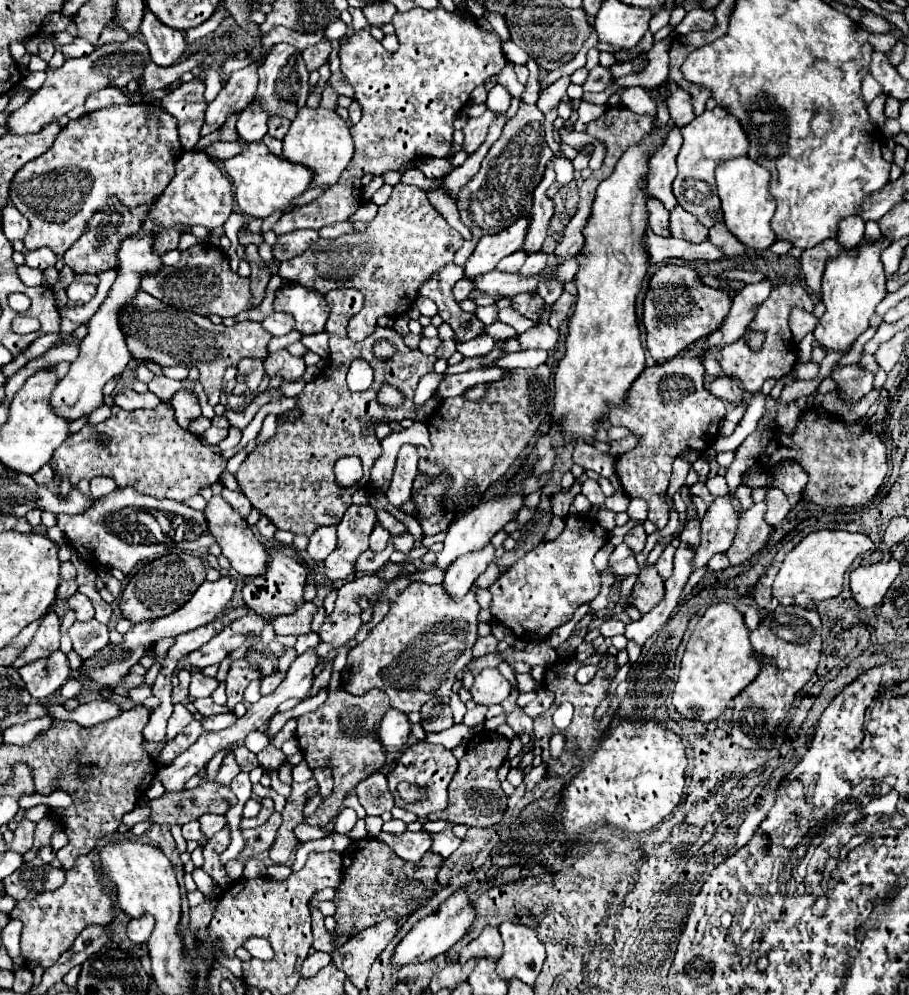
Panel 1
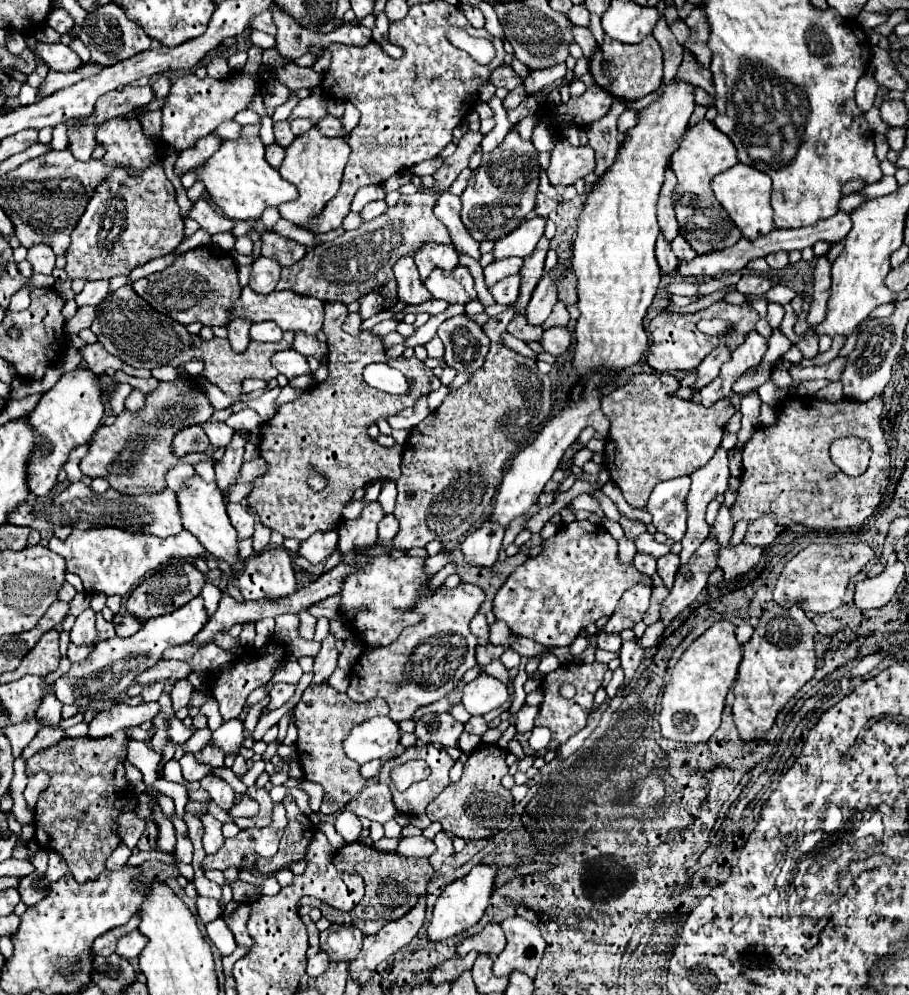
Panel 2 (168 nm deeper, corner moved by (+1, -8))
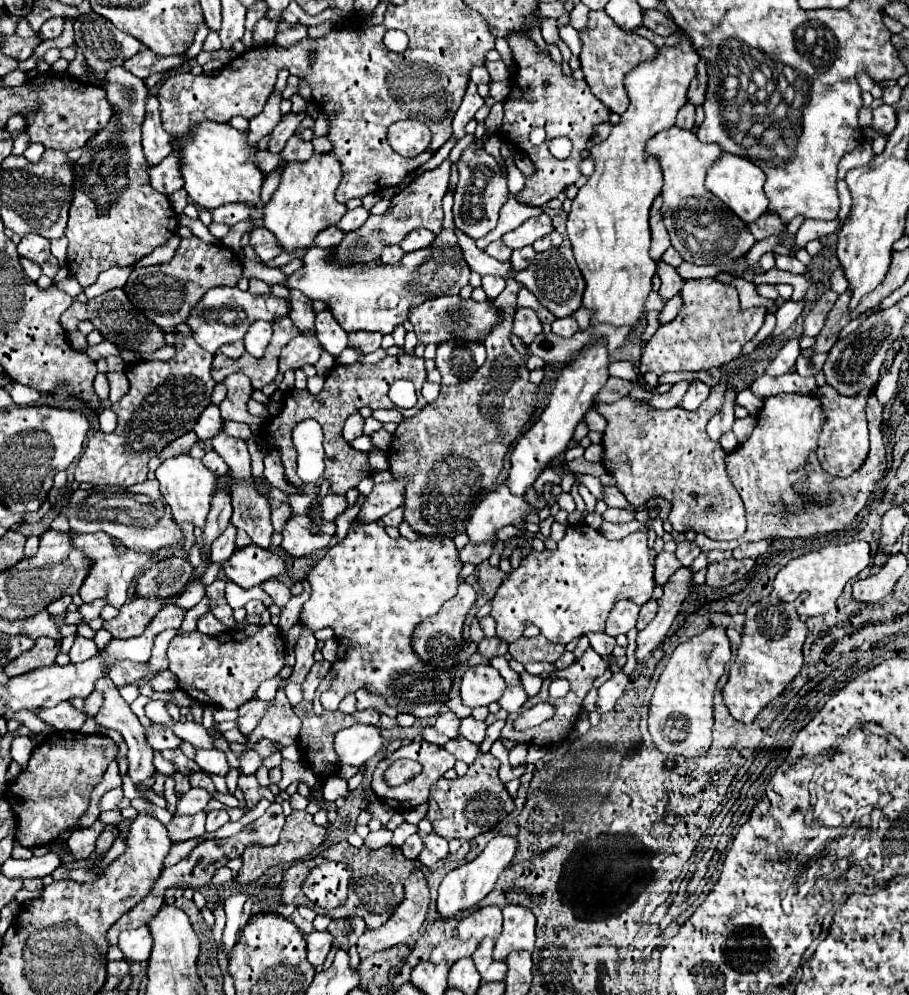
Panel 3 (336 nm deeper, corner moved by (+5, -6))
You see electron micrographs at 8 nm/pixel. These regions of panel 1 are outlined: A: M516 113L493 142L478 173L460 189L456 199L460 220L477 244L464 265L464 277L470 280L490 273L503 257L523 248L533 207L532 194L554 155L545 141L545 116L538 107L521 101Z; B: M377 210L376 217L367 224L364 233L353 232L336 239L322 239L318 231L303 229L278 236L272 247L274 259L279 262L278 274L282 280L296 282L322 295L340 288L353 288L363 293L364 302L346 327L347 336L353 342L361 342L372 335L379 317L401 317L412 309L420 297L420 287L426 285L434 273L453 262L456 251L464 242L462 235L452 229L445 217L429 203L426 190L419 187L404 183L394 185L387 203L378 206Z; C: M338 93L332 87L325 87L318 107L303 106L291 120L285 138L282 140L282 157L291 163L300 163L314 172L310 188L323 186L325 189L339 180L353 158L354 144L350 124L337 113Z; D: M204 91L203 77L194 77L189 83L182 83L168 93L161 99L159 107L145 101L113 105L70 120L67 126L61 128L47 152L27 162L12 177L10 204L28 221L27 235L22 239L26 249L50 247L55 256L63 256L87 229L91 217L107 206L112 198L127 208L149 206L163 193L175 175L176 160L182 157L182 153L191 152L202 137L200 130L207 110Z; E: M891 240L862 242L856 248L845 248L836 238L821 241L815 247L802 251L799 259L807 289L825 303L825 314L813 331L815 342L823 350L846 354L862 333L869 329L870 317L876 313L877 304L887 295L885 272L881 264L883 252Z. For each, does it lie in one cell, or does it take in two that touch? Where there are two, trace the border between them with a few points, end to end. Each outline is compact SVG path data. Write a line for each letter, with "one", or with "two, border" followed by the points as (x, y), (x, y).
A: two, border (528, 217), (521, 216), (500, 232), (475, 239)
B: two, border (319, 238), (302, 253), (279, 263)
C: one
D: two, border (159, 106), (175, 119), (179, 143), (184, 151)
E: two, border (844, 249), (832, 255), (826, 261), (820, 281), (819, 296)

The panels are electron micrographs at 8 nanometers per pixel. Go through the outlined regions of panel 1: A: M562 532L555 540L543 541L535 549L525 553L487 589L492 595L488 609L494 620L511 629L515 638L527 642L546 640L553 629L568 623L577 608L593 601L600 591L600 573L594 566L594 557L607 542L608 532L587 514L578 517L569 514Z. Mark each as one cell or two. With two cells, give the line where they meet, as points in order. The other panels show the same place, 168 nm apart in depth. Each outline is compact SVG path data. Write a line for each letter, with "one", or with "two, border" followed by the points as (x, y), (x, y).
A: one

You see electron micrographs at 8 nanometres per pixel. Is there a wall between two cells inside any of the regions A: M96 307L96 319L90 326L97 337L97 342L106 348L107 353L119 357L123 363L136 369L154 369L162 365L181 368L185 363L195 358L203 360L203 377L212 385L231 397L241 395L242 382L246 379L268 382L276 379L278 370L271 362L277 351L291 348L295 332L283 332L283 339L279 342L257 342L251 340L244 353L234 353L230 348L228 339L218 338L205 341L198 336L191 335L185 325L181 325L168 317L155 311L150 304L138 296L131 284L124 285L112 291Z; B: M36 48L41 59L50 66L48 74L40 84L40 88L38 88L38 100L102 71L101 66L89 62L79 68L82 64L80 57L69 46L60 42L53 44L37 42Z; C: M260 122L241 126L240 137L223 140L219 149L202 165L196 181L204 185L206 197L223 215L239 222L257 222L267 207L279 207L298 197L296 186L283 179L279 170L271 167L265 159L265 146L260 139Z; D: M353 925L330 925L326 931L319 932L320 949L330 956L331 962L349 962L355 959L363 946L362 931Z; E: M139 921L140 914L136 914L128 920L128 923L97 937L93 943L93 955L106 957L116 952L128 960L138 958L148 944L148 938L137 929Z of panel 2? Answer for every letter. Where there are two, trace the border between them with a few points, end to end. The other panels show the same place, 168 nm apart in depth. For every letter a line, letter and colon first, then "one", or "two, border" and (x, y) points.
A: one
B: two, border (78, 68), (65, 71), (50, 70)
C: one
D: one
E: two, border (136, 929), (126, 932), (117, 941), (115, 951)

